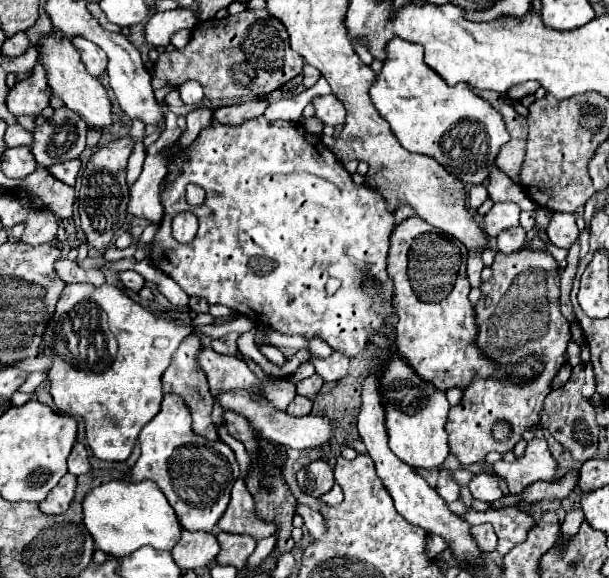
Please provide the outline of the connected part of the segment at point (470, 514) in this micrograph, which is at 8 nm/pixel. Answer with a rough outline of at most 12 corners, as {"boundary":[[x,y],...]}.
{"boundary":[[520,507],[460,515],[471,526],[490,523],[496,551],[506,555],[522,543],[536,519]]}

